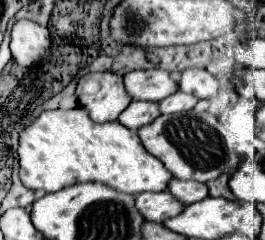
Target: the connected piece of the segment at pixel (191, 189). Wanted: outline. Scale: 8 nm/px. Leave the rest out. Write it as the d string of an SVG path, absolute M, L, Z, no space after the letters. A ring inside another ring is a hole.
M172 178L170 184L168 184L168 190L182 204L192 204L192 202L198 202L198 200L208 196L206 184L196 182L196 180L178 180L178 178Z

